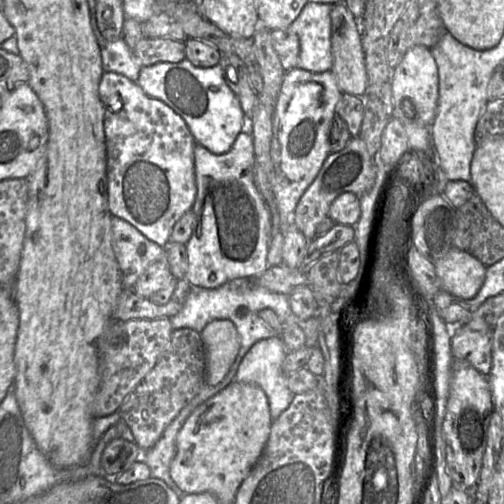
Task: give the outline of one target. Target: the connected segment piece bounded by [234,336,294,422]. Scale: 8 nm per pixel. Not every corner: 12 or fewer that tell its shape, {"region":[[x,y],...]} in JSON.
{"region":[[280,336],[257,341],[235,379],[266,394],[272,422],[294,394]]}

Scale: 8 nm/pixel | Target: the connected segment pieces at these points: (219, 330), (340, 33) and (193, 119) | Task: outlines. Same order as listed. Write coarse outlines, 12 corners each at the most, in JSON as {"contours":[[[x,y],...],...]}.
{"contours":[[[229,319],[201,332],[206,349],[205,384],[228,374],[240,349]],[[331,10],[333,68],[343,93],[369,87],[360,21]],[[220,63],[143,67],[137,84],[196,143],[228,152],[249,125]]]}

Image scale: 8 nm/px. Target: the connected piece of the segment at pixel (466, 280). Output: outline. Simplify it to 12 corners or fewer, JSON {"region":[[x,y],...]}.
{"region":[[456,247],[434,265],[440,289],[475,297],[487,266]]}

